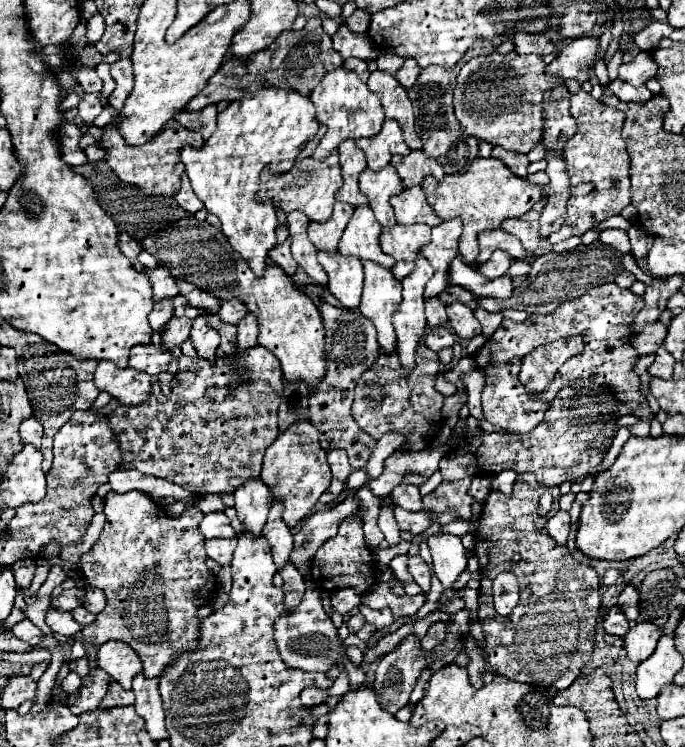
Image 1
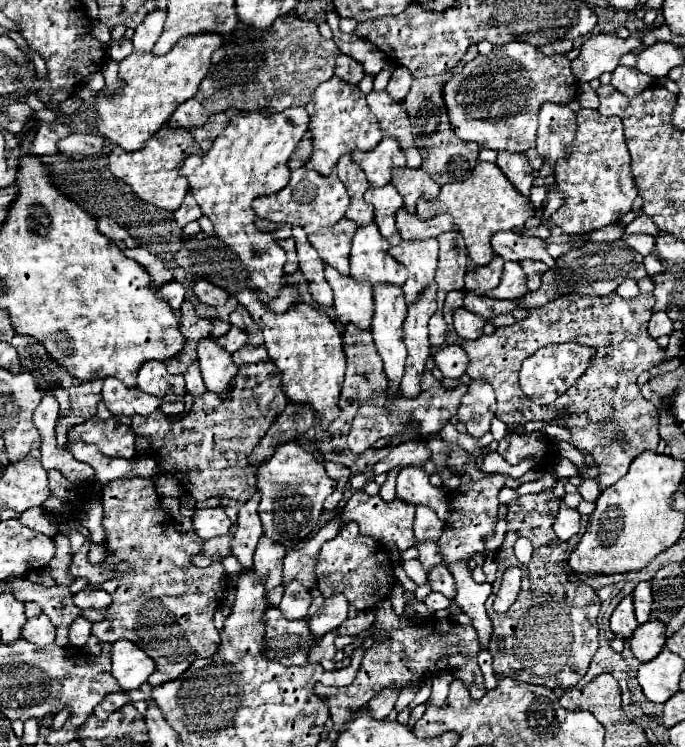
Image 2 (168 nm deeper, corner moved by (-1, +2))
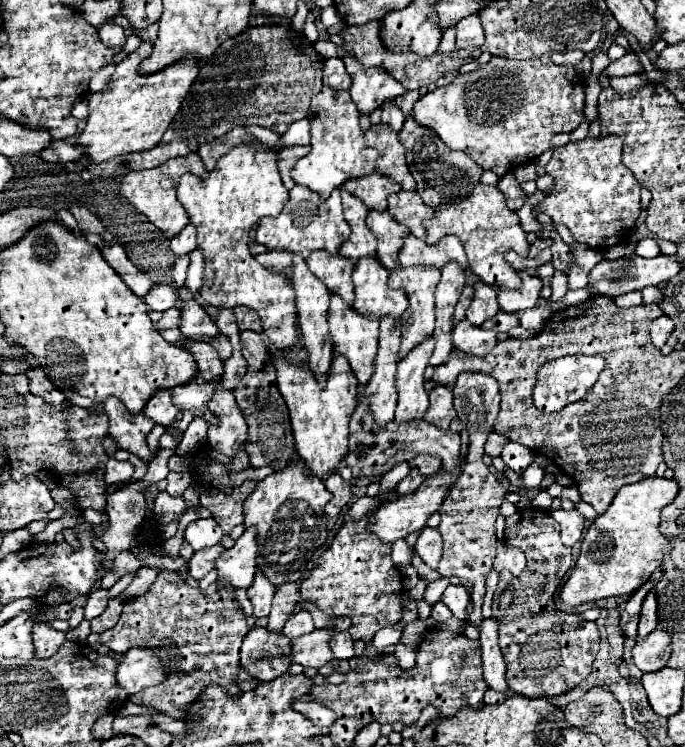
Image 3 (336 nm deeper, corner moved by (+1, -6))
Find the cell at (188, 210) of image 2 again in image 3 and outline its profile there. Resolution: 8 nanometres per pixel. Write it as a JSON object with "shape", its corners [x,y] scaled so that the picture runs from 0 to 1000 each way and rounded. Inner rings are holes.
{"shape":[[[274,299],[260,315],[248,320],[248,331],[257,341],[272,341],[286,331],[286,307],[280,299]]]}

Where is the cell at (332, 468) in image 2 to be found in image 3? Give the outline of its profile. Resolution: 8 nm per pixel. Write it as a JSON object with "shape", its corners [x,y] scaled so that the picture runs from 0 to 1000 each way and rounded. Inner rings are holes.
{"shape":[[[485,633],[485,636],[473,644],[473,649],[476,649],[476,655],[488,663],[485,671],[476,676],[476,689],[488,692],[488,689],[499,687],[502,679],[508,676],[508,671],[511,671],[511,663],[514,663],[514,660],[511,660],[511,647],[502,644],[496,636]]]}

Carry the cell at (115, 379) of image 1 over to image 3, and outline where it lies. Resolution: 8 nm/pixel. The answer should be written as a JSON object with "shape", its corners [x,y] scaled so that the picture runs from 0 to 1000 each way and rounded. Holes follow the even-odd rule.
{"shape":[[[158,531],[152,539],[152,553],[161,561],[161,582],[172,590],[175,601],[184,601],[201,609],[210,617],[222,614],[219,601],[213,598],[213,582],[222,577],[225,564],[210,553],[190,553],[172,531]]]}

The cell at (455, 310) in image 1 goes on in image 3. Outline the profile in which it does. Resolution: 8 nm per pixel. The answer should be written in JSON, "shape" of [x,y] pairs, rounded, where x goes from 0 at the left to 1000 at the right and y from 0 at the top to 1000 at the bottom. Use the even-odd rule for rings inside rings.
{"shape":[[[677,427],[677,430],[672,430],[663,438],[660,456],[663,456],[666,467],[704,478],[704,475],[715,473],[715,467],[721,467],[721,462],[724,462],[724,446],[721,443],[709,443],[704,438],[695,438],[695,435],[686,435]]]}

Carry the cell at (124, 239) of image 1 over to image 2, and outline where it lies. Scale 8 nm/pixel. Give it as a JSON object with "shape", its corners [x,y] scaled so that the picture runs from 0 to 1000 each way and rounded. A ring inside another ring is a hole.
{"shape":[[[146,290],[146,293],[143,293],[143,309],[152,312],[155,317],[161,317],[161,320],[172,320],[172,323],[178,323],[178,320],[187,317],[184,307],[175,304],[164,290]]]}

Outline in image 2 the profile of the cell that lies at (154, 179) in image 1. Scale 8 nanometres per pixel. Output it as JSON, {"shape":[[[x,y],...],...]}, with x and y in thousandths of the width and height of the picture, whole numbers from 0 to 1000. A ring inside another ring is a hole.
{"shape":[[[242,173],[242,181],[228,181],[216,189],[201,202],[181,202],[175,197],[166,197],[161,210],[158,210],[158,224],[164,234],[178,240],[184,248],[193,250],[193,256],[213,272],[239,280],[239,282],[257,282],[263,280],[272,256],[274,256],[274,242],[272,237],[263,237],[263,221],[269,218],[269,210],[274,207],[295,207],[295,199],[289,191],[280,186],[280,181],[272,173]]]}

